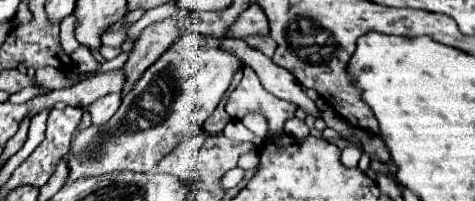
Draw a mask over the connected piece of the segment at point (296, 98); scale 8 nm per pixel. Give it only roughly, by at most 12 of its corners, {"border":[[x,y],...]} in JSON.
{"border":[[225,39],[221,49],[241,57],[275,97],[319,115],[315,103],[283,67],[243,39]]}

